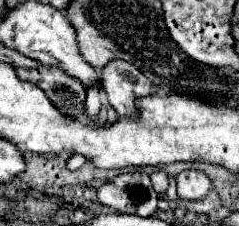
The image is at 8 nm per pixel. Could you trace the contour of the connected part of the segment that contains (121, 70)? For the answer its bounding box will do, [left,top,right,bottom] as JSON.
[101,59,153,115]

